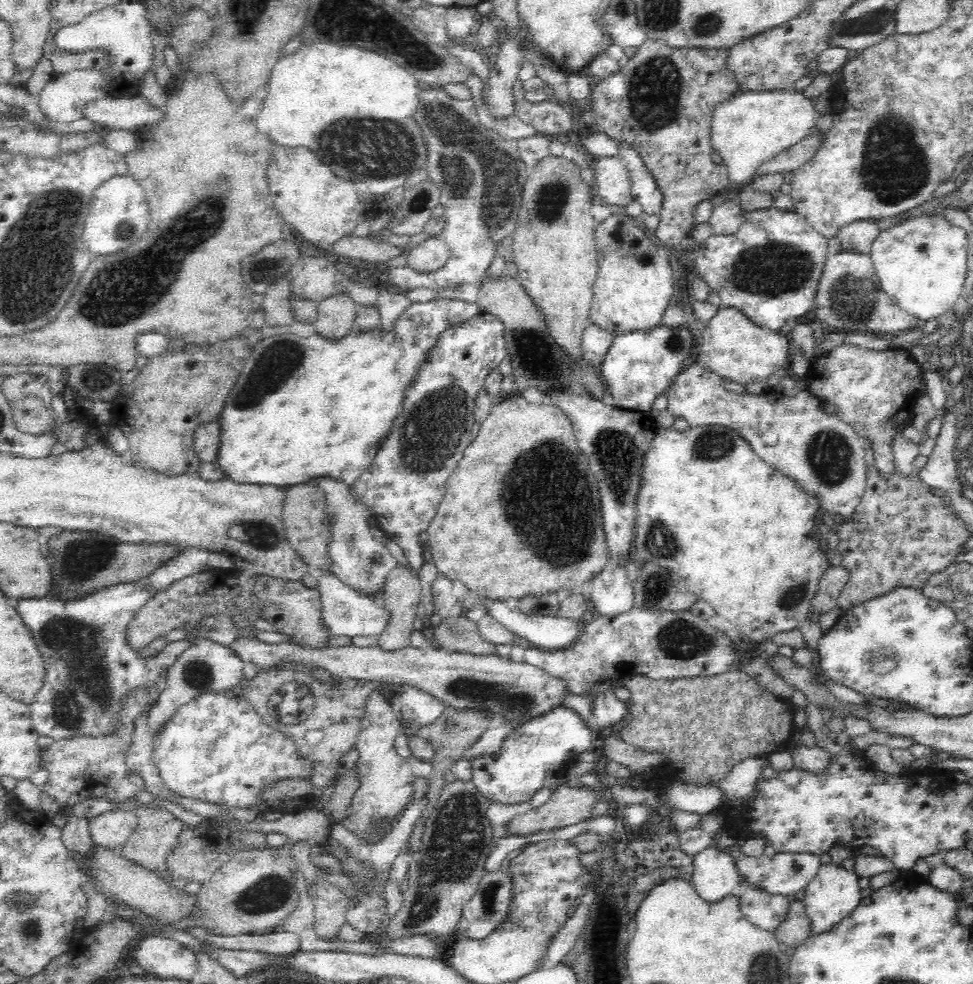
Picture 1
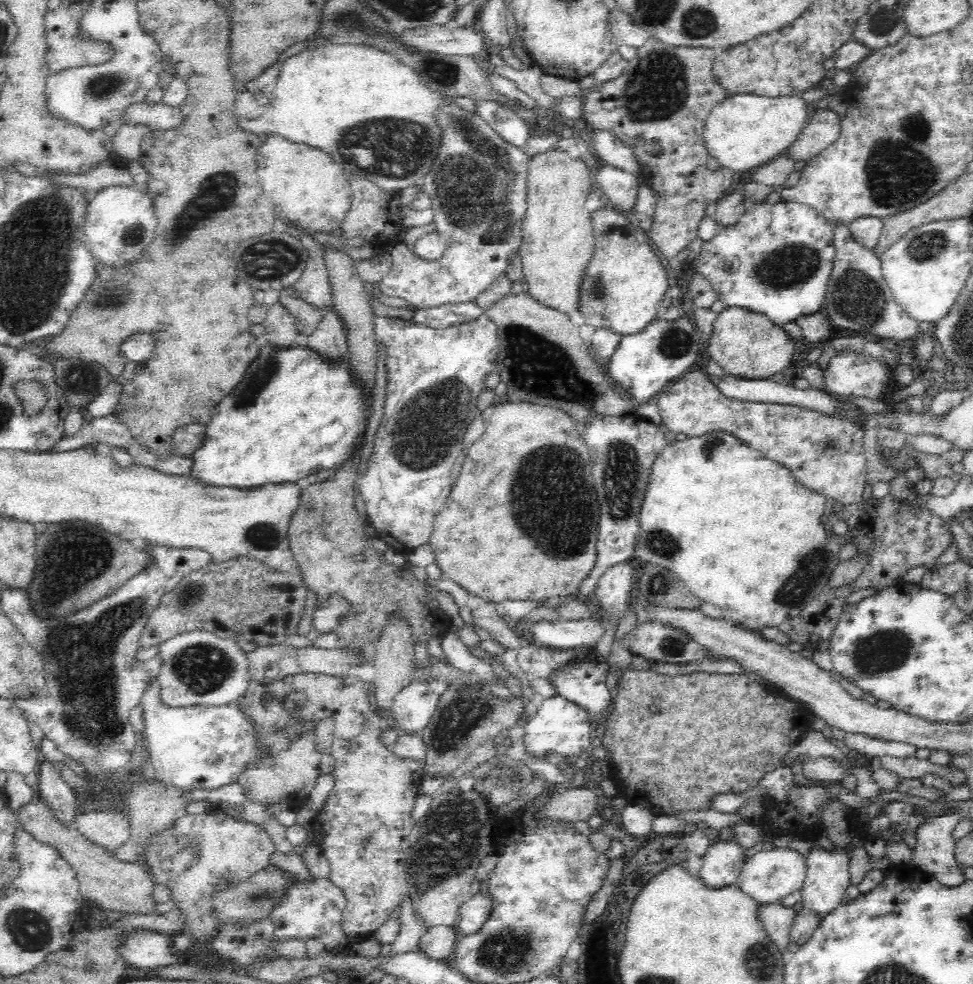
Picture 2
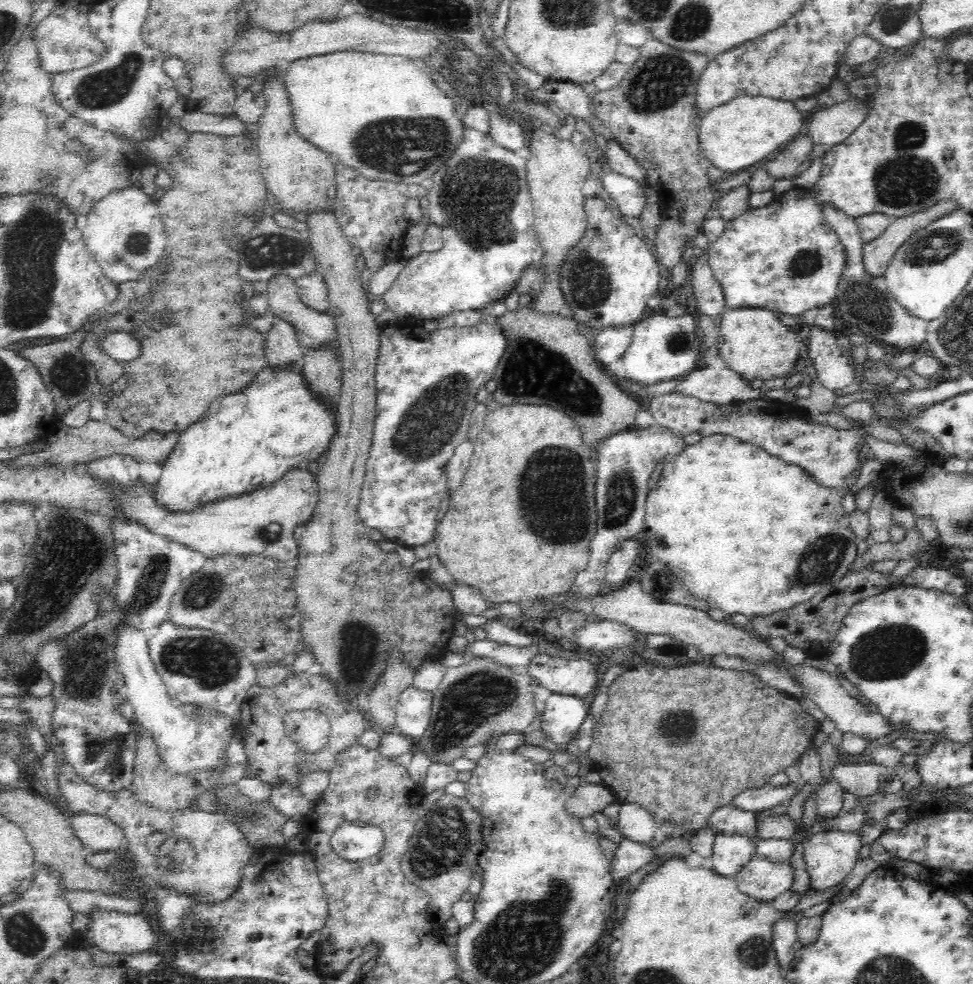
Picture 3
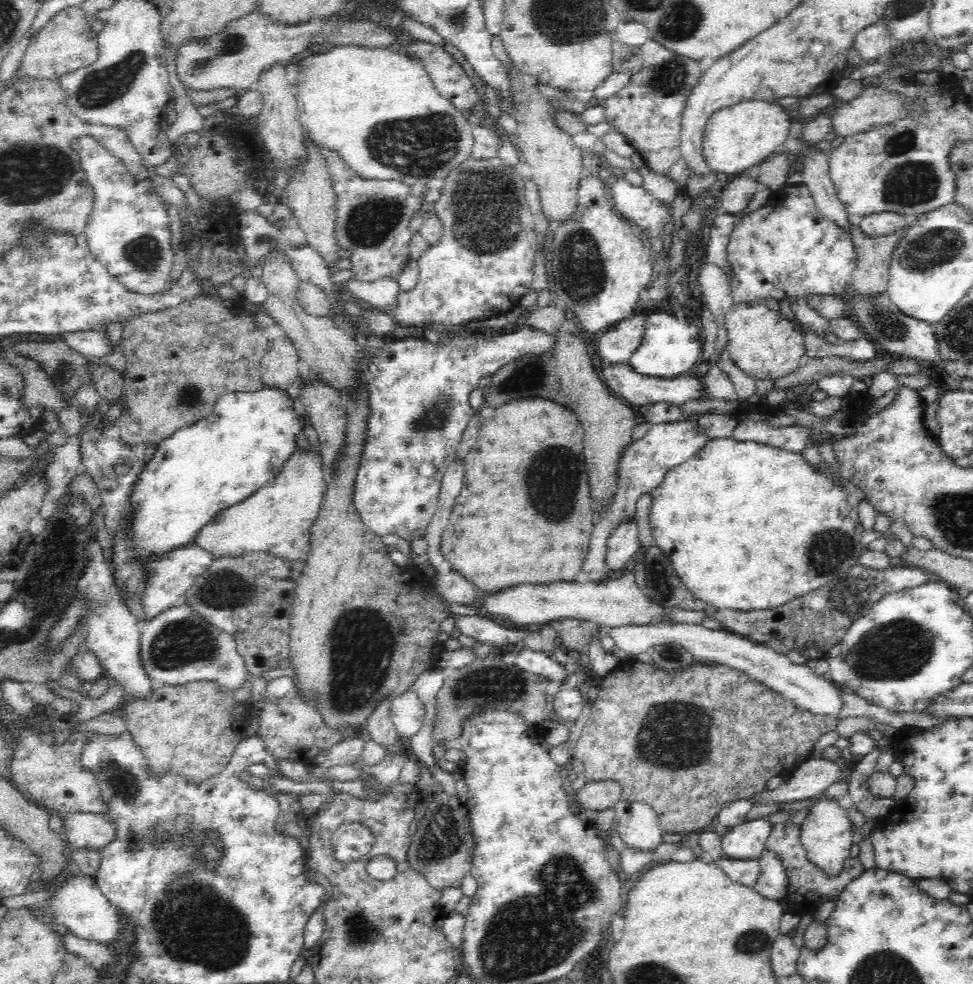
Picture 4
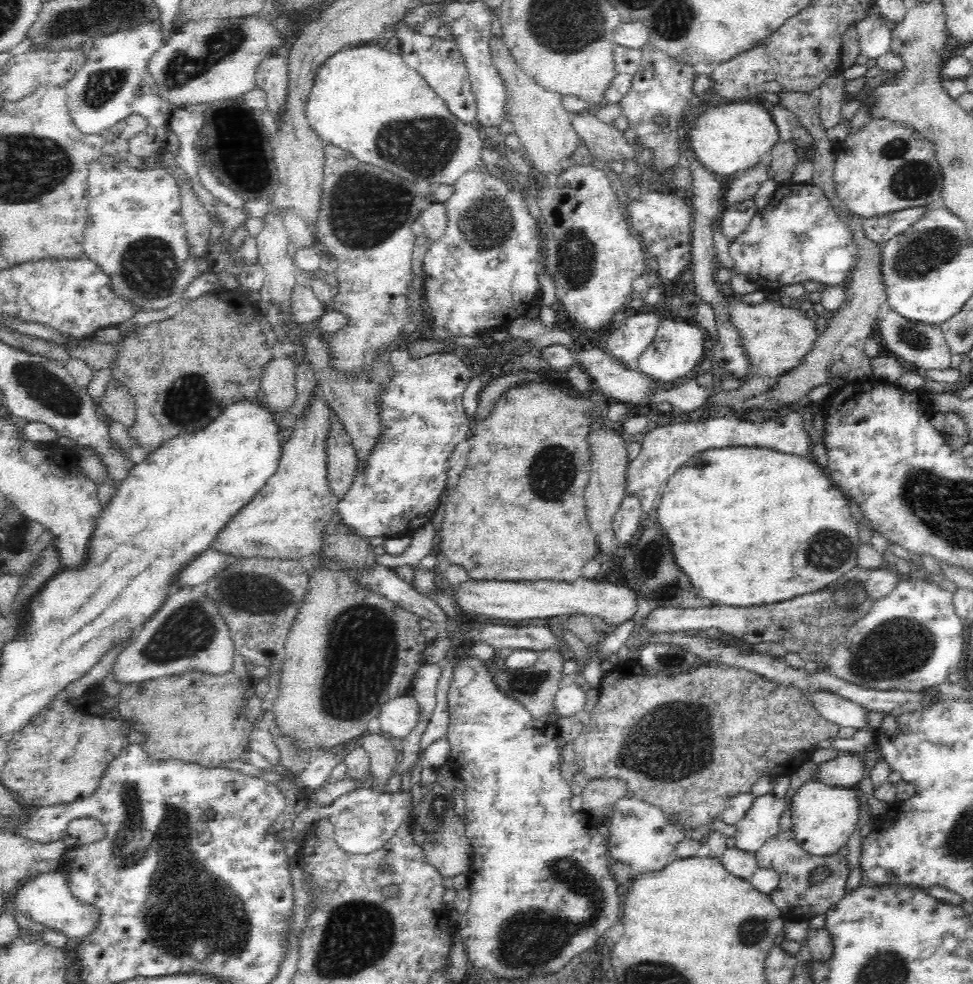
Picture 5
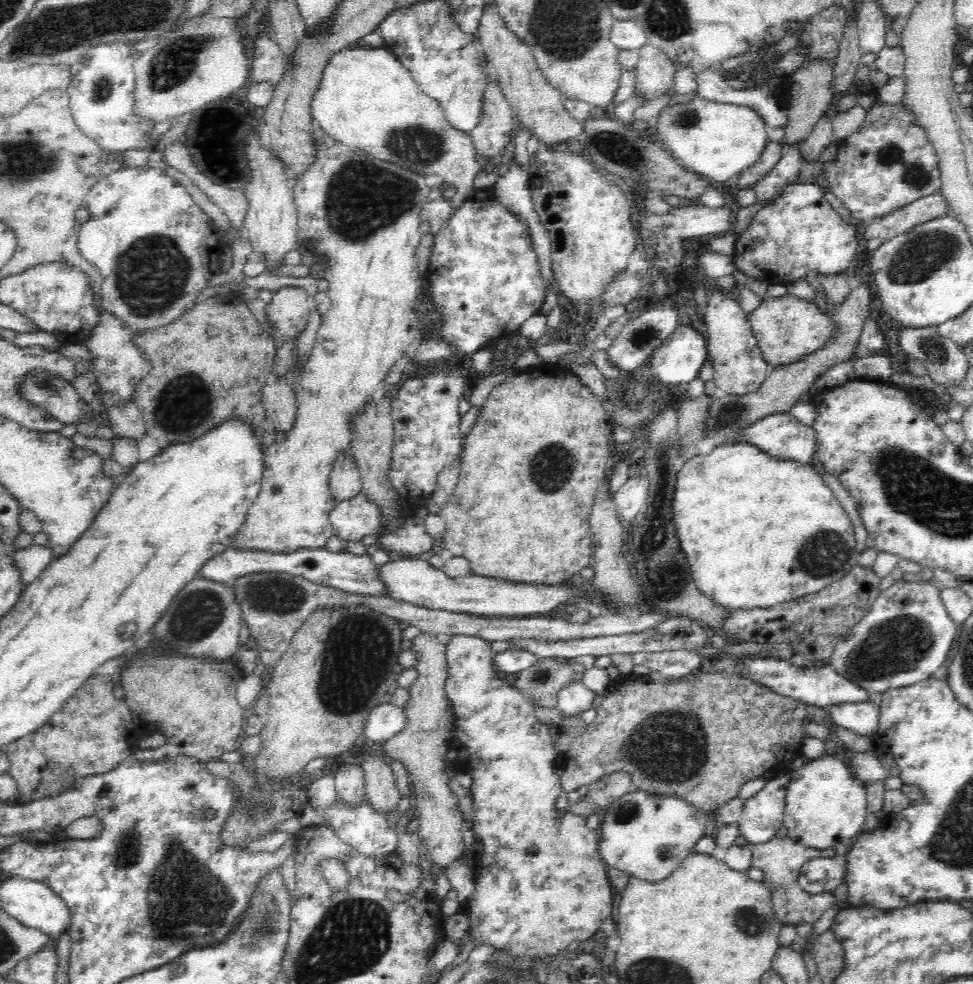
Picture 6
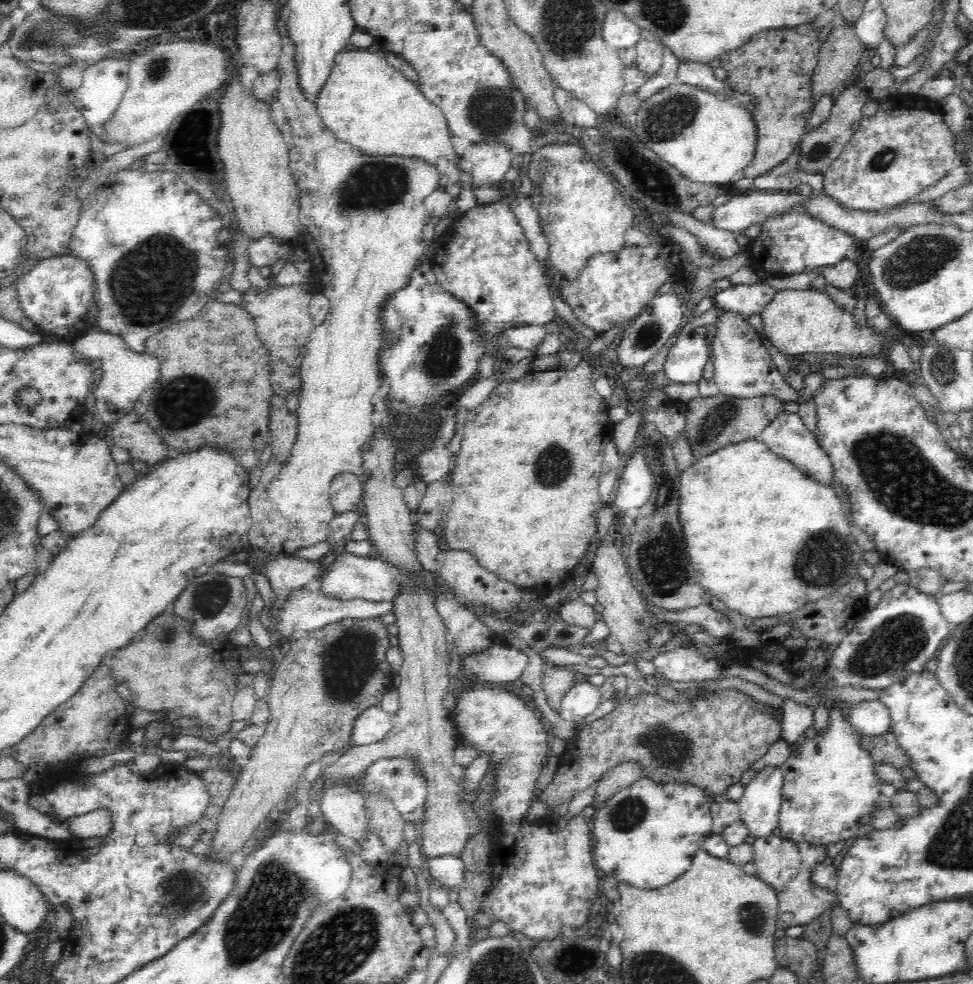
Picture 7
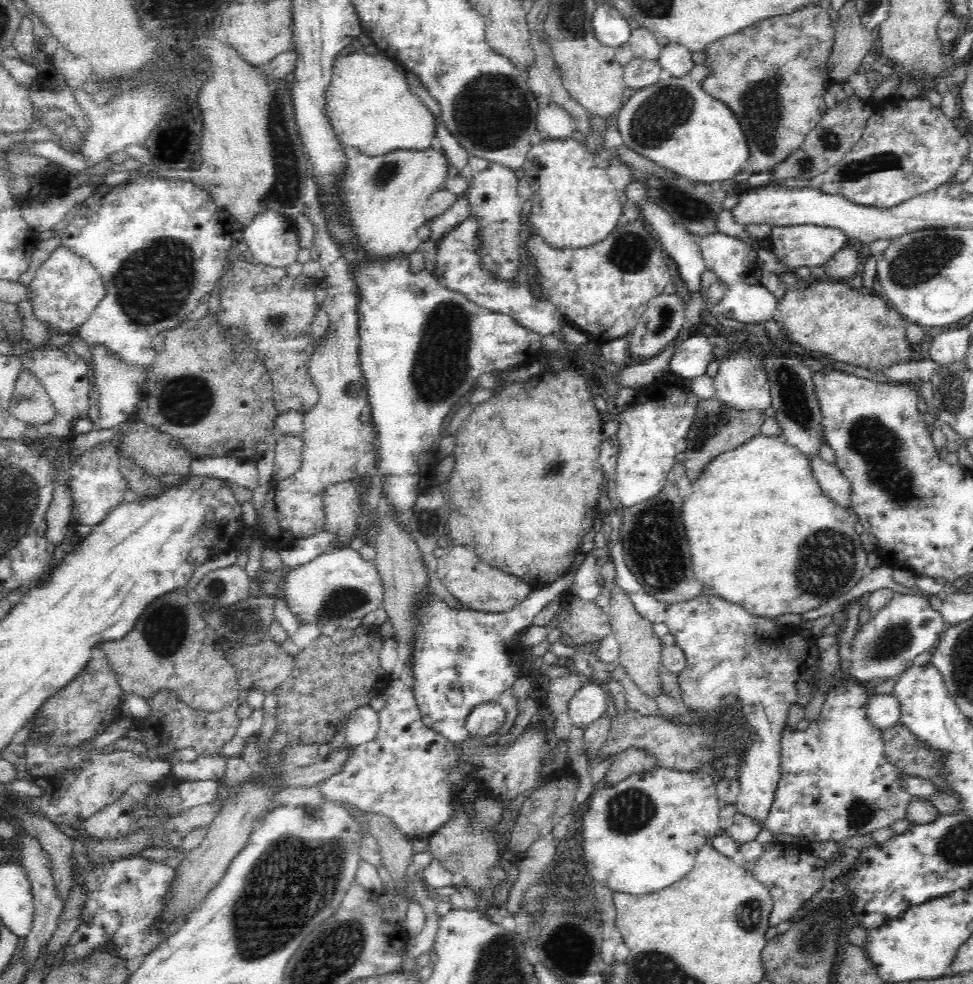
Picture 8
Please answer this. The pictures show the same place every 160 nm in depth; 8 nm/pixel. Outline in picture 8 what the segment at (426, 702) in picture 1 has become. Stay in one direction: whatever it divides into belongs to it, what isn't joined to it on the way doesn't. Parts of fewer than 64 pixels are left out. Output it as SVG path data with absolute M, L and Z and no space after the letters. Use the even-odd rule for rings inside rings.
M370 705L353 710L346 721L346 746L357 747L374 740L379 728L378 711L374 711Z

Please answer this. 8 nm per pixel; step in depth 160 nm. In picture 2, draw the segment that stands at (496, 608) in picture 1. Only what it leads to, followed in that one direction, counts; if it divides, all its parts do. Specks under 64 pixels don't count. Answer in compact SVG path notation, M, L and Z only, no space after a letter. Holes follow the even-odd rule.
M540 620L530 626L535 644L556 650L580 649L594 646L605 629L594 620Z

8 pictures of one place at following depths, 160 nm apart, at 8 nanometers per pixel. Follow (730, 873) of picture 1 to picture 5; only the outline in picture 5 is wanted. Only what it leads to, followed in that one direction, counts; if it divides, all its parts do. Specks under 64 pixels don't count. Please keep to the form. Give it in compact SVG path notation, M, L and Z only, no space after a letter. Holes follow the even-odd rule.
M779 777L772 792L754 798L752 808L736 825L730 841L732 846L744 852L755 853L768 839L778 834L778 820L785 812L785 795L789 785L789 777Z

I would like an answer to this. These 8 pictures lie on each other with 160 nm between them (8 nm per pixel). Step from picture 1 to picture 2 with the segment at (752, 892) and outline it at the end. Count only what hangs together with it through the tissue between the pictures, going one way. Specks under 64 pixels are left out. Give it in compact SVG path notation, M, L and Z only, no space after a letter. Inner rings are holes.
M781 900L768 904L759 903L757 908L758 922L785 956L788 956L786 948L790 944L789 930L795 916L796 911L792 907L786 908Z

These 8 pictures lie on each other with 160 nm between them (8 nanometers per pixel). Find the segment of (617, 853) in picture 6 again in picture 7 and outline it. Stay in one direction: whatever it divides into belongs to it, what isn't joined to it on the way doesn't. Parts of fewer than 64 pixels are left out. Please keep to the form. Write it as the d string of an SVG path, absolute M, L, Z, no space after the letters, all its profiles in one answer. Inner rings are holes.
M642 777L596 806L591 821L594 864L601 874L636 888L658 888L674 882L686 872L702 843L714 834L711 801L693 786L654 784Z

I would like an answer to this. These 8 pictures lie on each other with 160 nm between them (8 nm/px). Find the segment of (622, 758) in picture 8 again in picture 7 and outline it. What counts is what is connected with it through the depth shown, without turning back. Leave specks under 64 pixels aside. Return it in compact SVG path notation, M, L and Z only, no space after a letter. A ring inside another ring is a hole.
M624 762L610 768L597 782L593 805L598 806L624 788L630 788L642 778L642 774L641 768L632 762Z

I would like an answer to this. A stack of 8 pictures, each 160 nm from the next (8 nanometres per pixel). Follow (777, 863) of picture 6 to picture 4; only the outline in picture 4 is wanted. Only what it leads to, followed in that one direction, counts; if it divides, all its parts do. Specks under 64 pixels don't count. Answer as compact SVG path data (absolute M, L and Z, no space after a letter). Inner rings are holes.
M788 820L788 822L772 824L771 830L772 832L770 832L770 836L765 842L765 848L778 853L782 863L784 863L784 869L786 869L786 875L788 875L787 896L785 899L791 903L791 911L798 916L805 912L815 912L815 908L820 902L836 900L840 892L846 888L846 885L865 871L864 864L860 862L858 857L849 857L844 862L844 870L836 878L827 878L821 870L818 870L807 859L805 848L800 840L801 825Z

